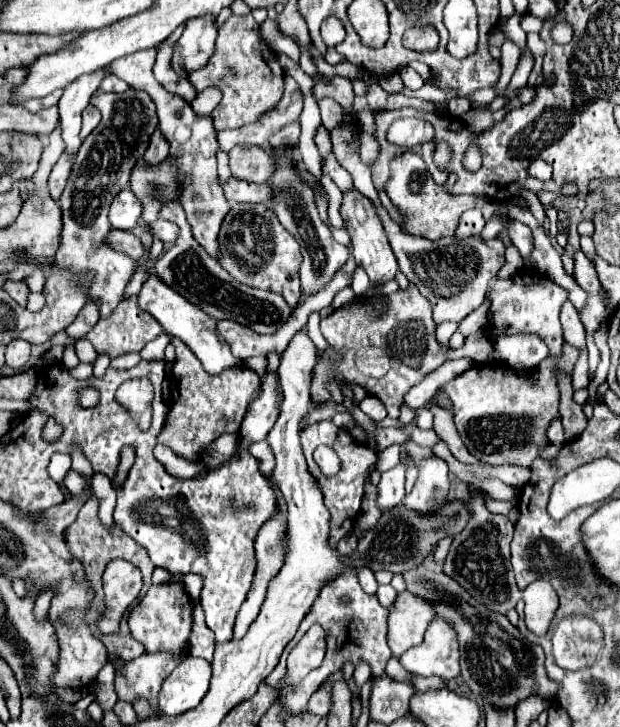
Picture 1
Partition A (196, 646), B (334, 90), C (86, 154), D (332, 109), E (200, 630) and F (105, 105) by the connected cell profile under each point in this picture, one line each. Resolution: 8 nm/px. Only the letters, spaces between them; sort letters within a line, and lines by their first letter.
A E
B
C F
D

